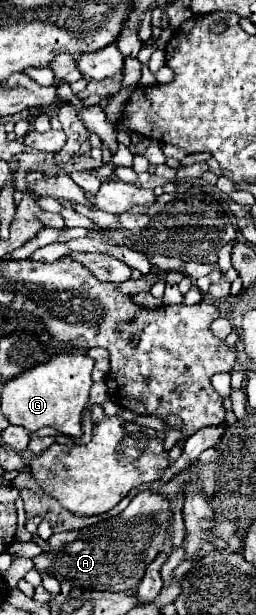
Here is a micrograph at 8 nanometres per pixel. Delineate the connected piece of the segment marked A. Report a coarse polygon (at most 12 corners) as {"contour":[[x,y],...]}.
{"contour":[[141,491],[89,529],[55,533],[35,569],[79,589],[137,589],[169,503]]}

